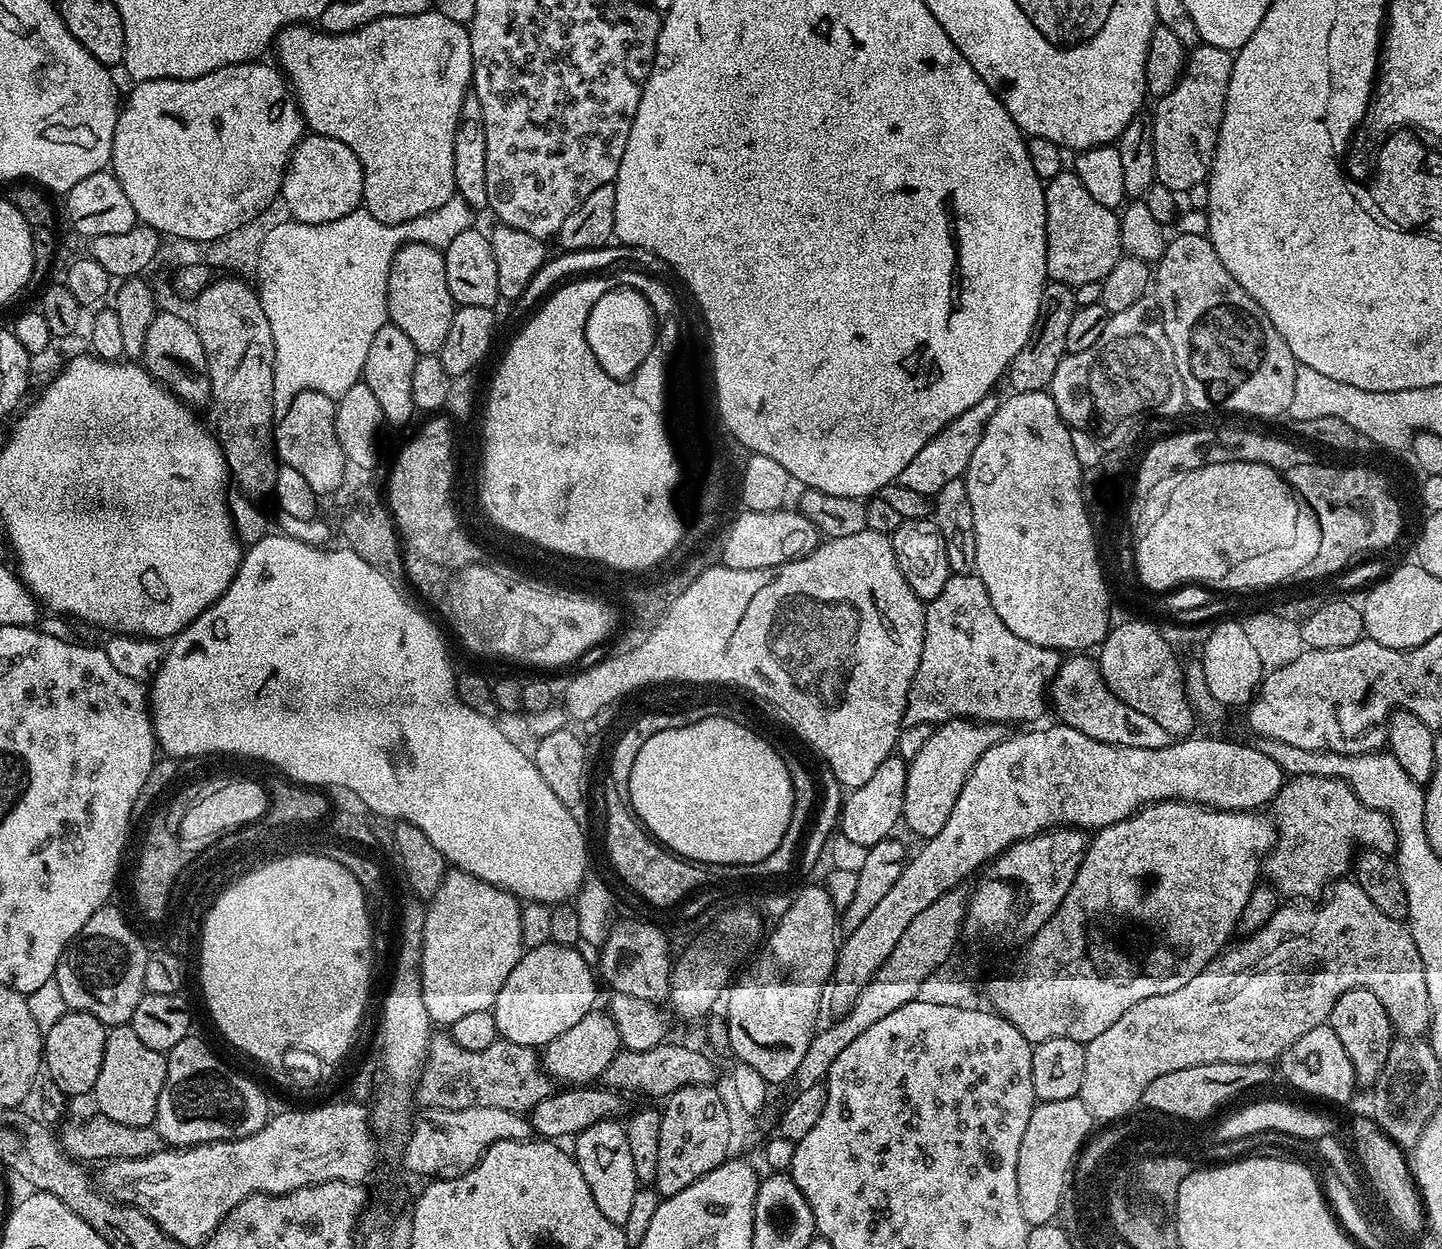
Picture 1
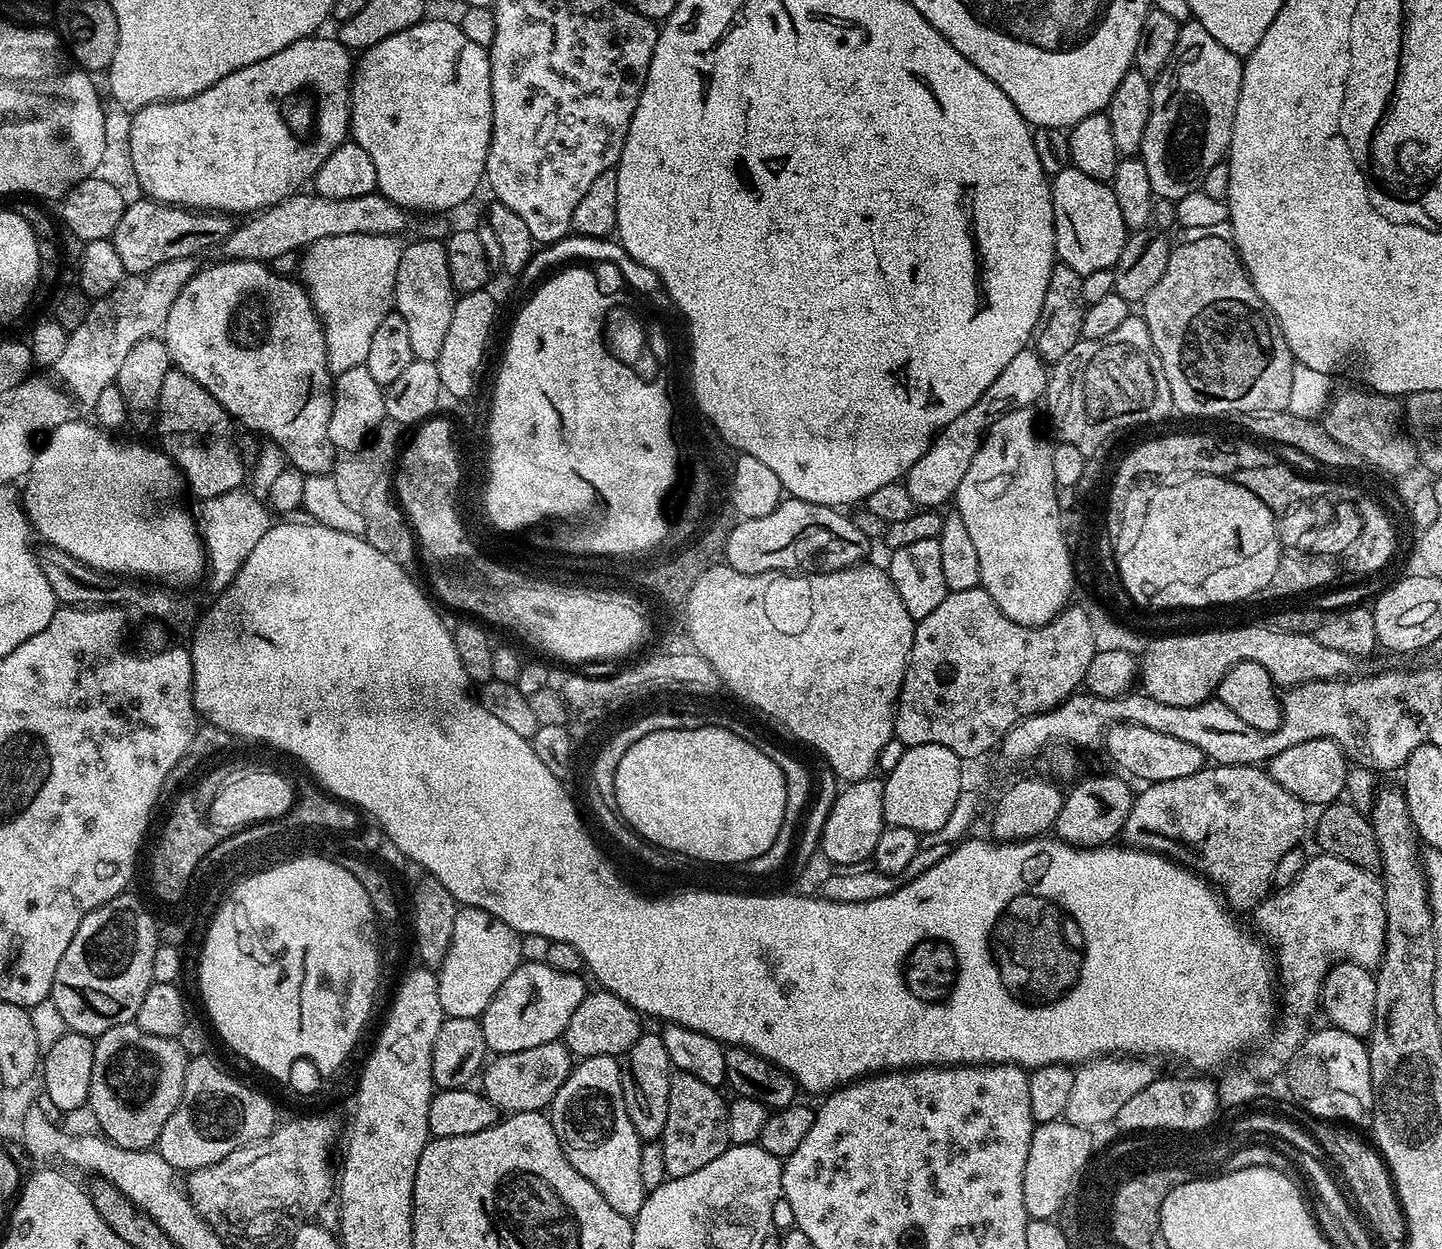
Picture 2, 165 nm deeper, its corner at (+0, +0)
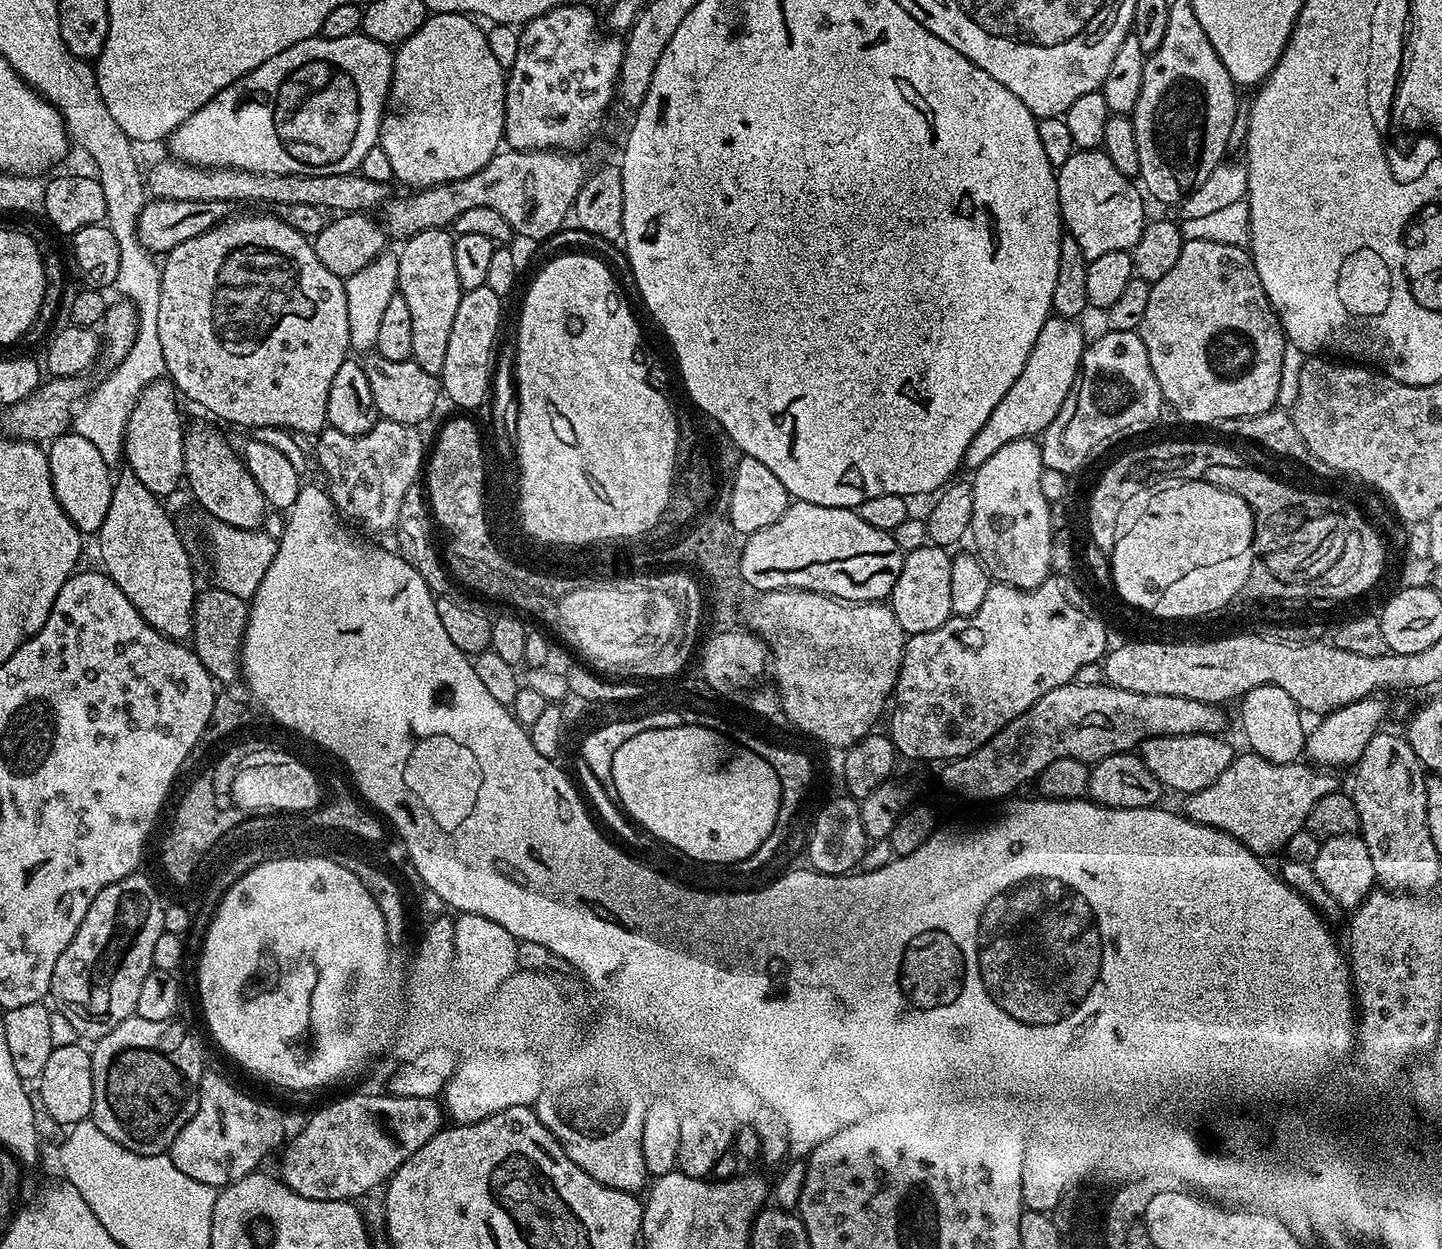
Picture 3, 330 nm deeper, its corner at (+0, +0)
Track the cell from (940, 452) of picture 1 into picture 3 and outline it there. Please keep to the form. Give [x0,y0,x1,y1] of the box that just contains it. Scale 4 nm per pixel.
[963,315,1085,470]

